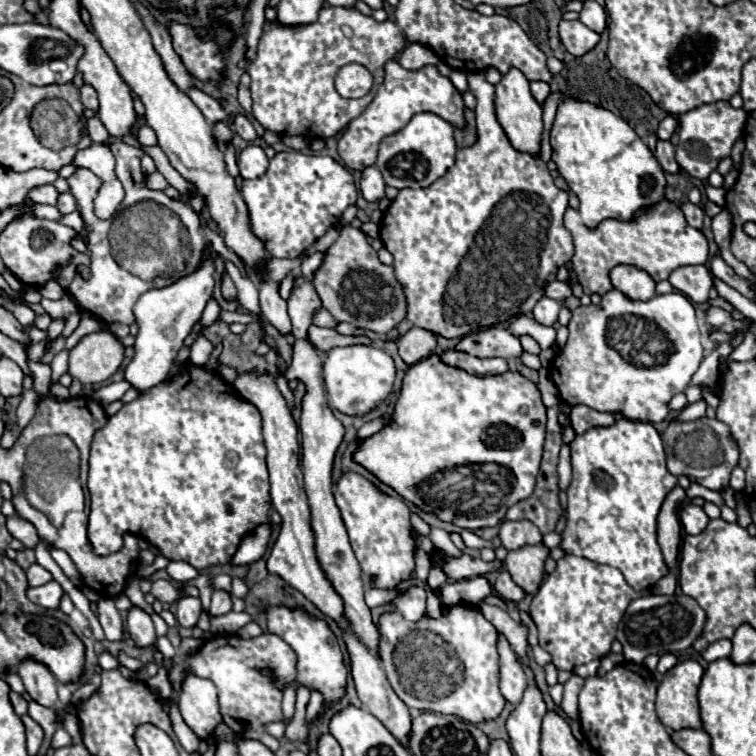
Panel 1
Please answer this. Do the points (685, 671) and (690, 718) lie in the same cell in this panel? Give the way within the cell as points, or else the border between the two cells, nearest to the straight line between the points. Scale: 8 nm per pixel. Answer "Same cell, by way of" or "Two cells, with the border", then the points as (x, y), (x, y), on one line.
Same cell, by way of (690, 695)

